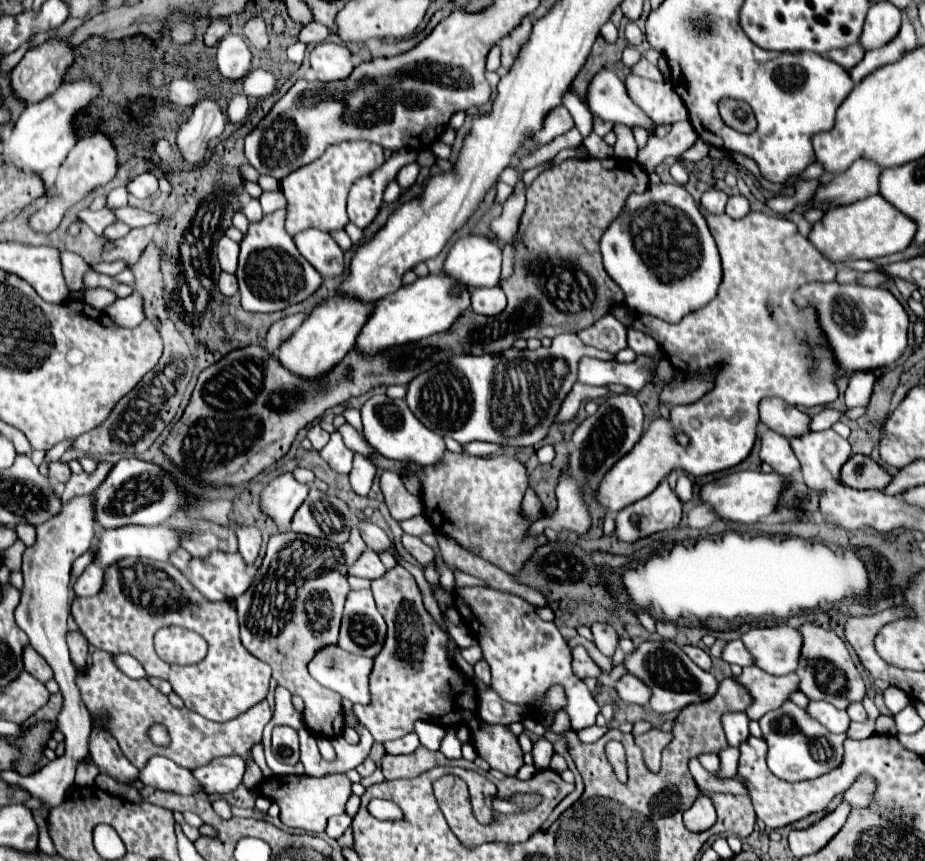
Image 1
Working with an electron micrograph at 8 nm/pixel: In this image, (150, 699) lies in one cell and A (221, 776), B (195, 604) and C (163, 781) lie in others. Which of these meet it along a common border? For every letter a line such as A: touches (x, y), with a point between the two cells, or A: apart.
A: touches (218, 757)
B: touches (218, 721)
C: touches (169, 759)

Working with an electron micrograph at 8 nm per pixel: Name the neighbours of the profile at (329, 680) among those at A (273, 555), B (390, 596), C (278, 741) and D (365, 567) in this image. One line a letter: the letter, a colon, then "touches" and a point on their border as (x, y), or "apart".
A: touches (316, 679)
B: touches (368, 687)
C: apart
D: apart

